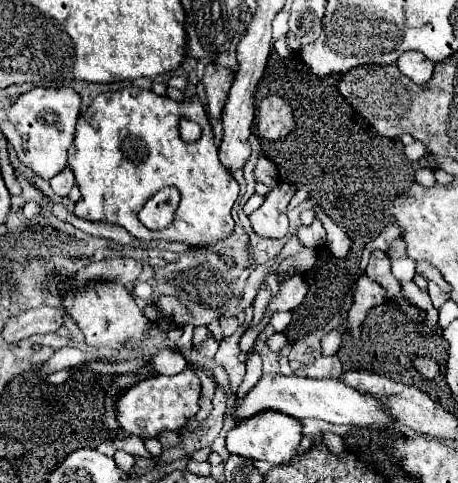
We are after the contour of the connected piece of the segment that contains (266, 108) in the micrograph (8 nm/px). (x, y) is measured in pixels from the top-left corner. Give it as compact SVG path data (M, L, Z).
M269 95L262 100L257 120L259 136L273 141L287 137L295 129L291 107L279 95Z

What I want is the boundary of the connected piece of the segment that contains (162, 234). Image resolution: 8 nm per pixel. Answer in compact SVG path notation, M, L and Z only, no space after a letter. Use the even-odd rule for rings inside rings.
M139 87L97 95L91 107L79 113L73 147L69 149L69 167L81 191L81 199L75 205L77 217L121 225L143 241L181 241L191 247L213 245L233 233L231 207L239 195L239 183L219 161L213 127L197 97L185 99L181 105ZM181 115L203 127L199 141L185 143L179 139ZM163 187L175 187L181 193L181 201L167 229L149 231L137 219L137 213Z

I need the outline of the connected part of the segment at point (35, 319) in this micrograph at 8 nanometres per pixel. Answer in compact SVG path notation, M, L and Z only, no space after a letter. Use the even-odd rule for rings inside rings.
M37 307L37 309L23 311L17 317L11 317L3 325L3 339L7 343L15 343L31 335L43 335L43 333L57 331L61 327L61 315L63 315L63 307L61 309Z

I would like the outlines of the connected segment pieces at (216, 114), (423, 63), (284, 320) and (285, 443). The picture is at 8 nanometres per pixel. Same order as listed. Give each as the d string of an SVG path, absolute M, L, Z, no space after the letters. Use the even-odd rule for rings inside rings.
M209 63L205 67L202 83L208 100L208 115L214 119L221 119L227 91L231 87L233 73L219 63Z
M407 51L407 53L403 53L403 55L399 57L397 67L399 67L399 71L401 71L403 75L407 75L413 83L425 85L425 83L431 79L431 75L433 75L435 63L429 61L429 59L427 59L423 53L419 53L419 51Z
M287 311L287 313L275 313L275 315L271 317L271 325L273 325L275 331L285 331L285 329L289 327L291 319L293 319L291 311Z
M267 411L267 415L255 415L255 419L247 419L247 423L237 423L227 433L227 451L245 459L263 459L271 465L281 465L291 461L297 453L301 433L303 425L299 419L287 419L287 415L275 415L275 411Z

